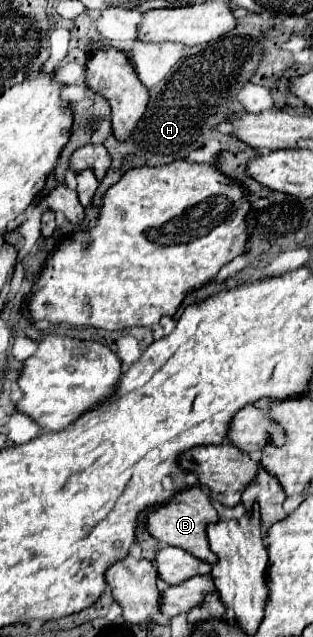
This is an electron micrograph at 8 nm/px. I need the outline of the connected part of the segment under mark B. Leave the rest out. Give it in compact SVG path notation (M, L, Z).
M201 486L181 490L169 502L165 502L159 508L155 508L147 516L147 528L159 542L183 548L189 554L193 554L195 558L201 558L201 560L205 560L209 564L215 564L215 556L213 556L213 552L209 548L209 542L207 542L207 526L211 522L219 522L219 514L211 504L209 494L203 492Z

